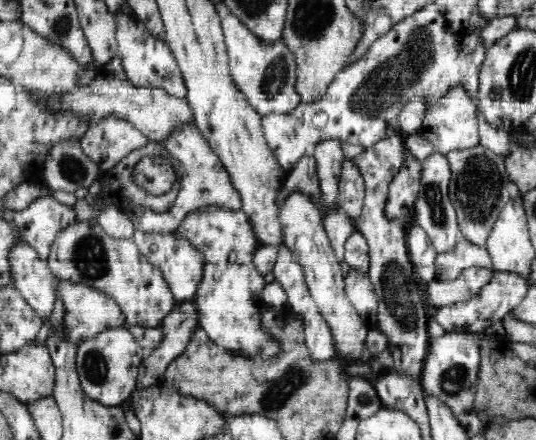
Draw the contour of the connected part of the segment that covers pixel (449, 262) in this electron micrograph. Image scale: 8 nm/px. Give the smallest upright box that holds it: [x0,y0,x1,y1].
[436,236,493,281]

